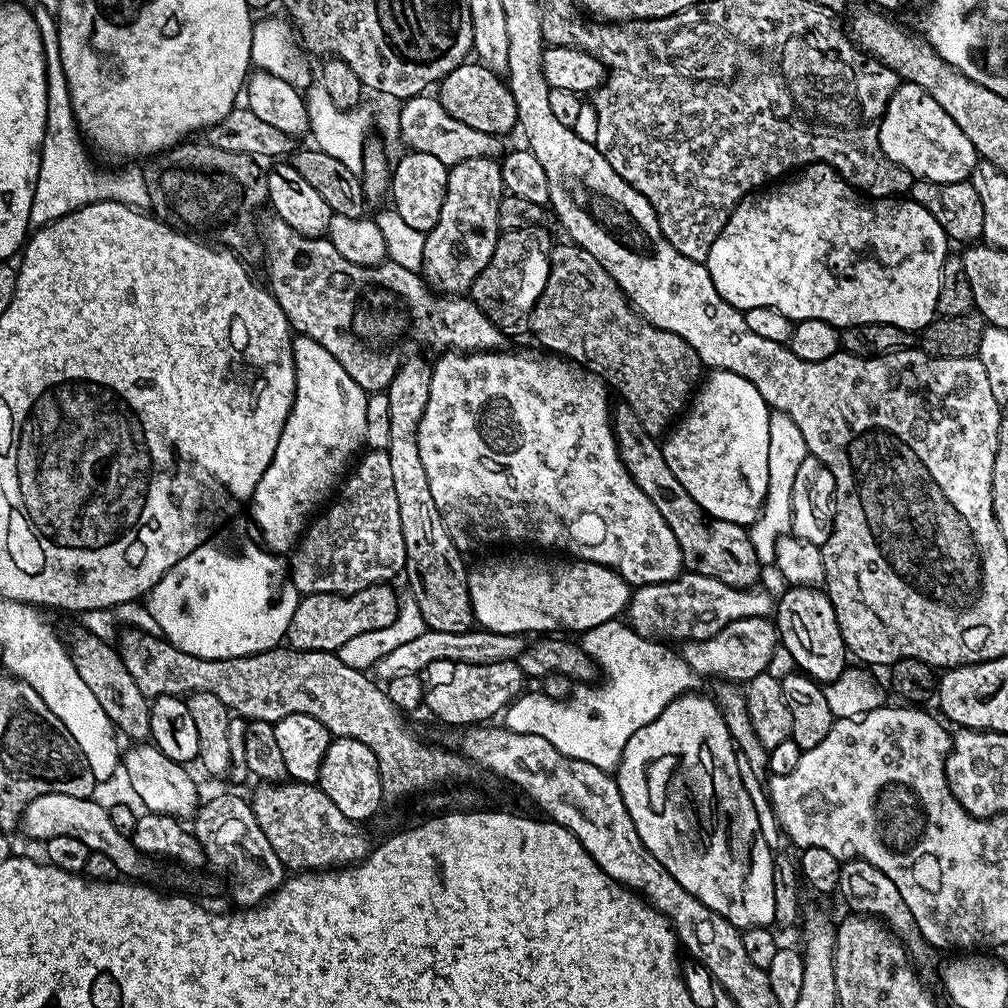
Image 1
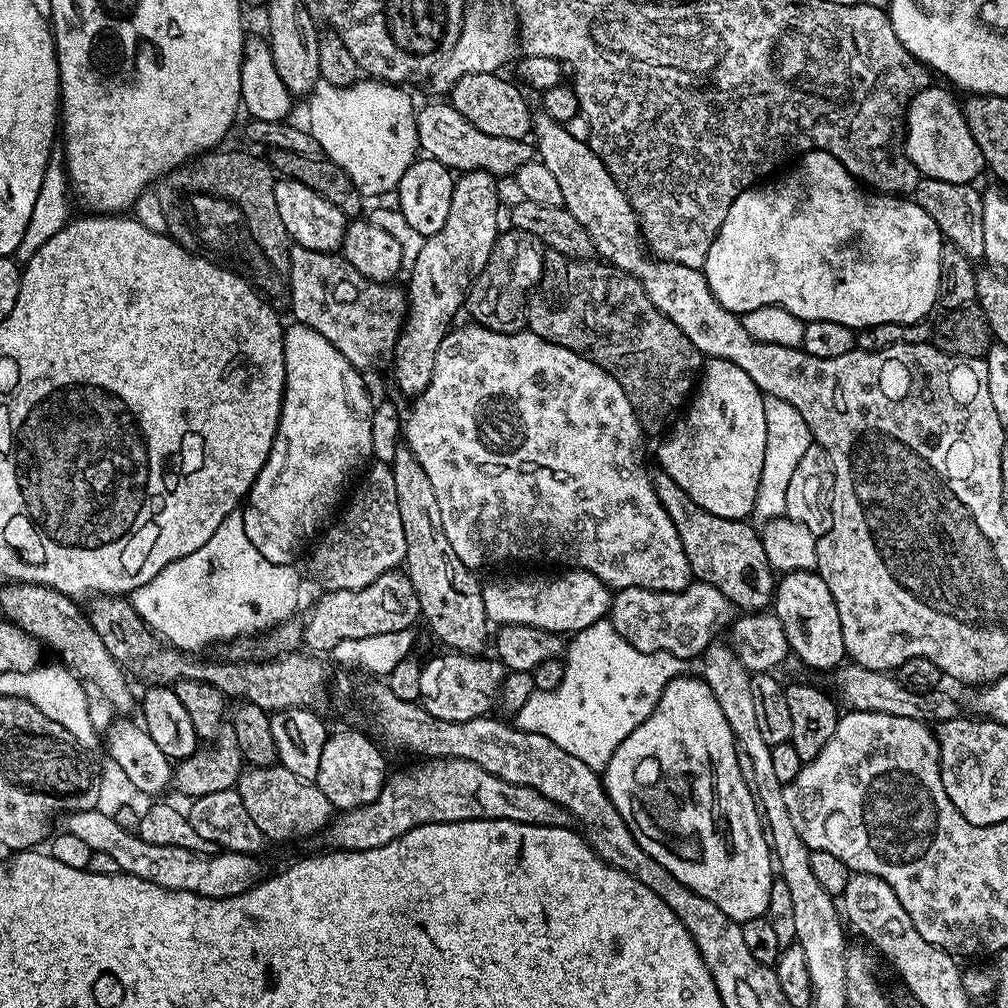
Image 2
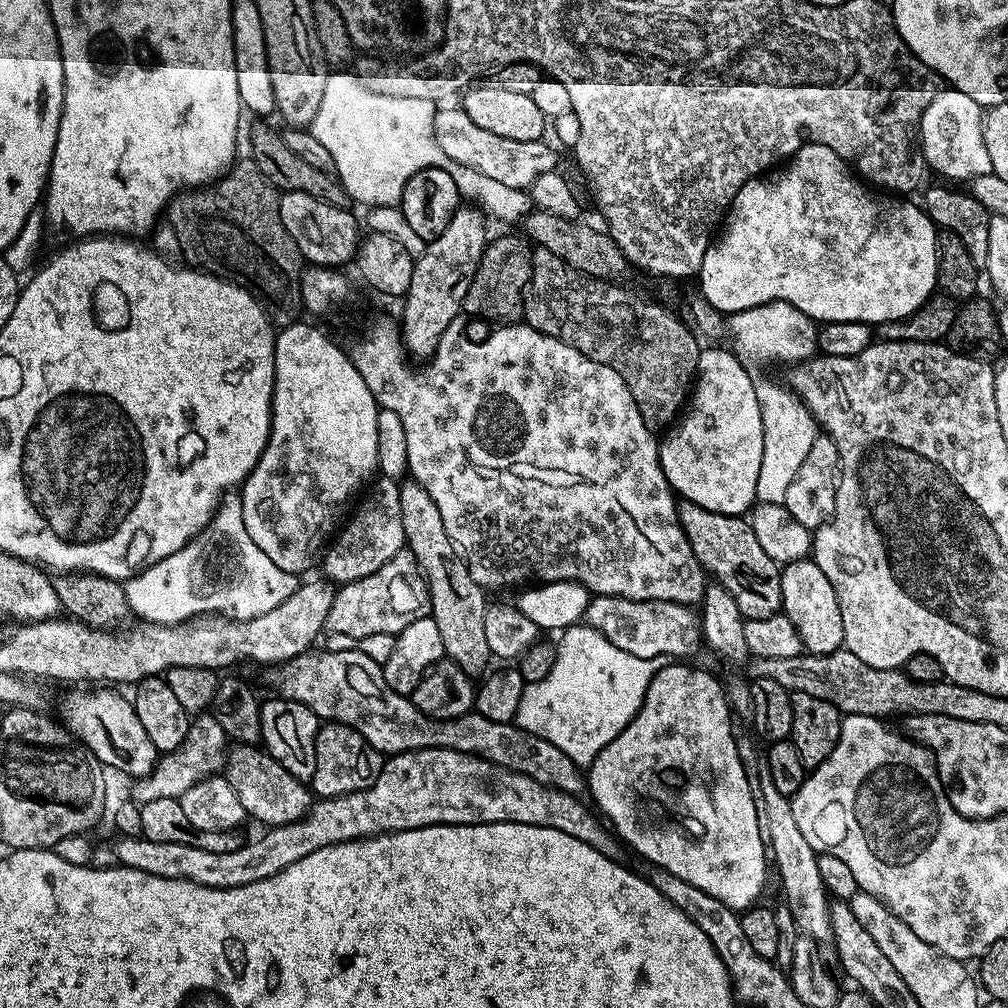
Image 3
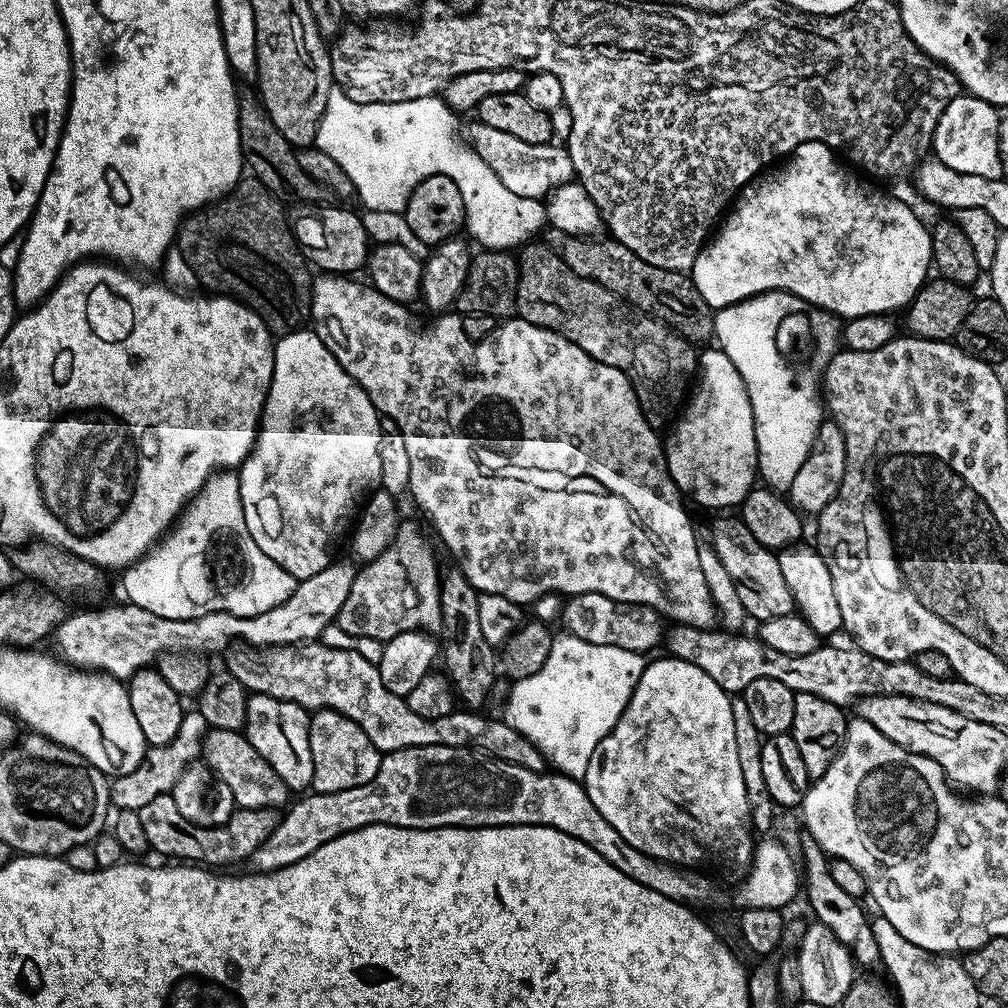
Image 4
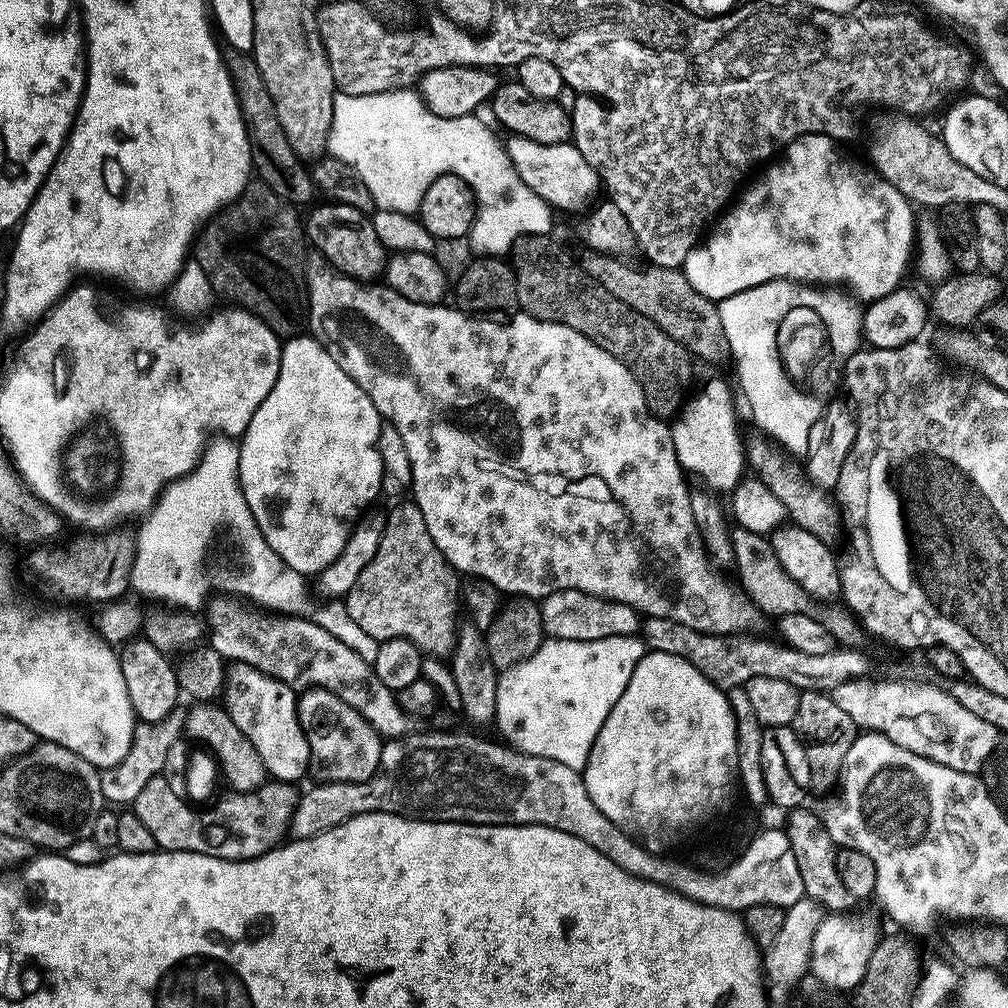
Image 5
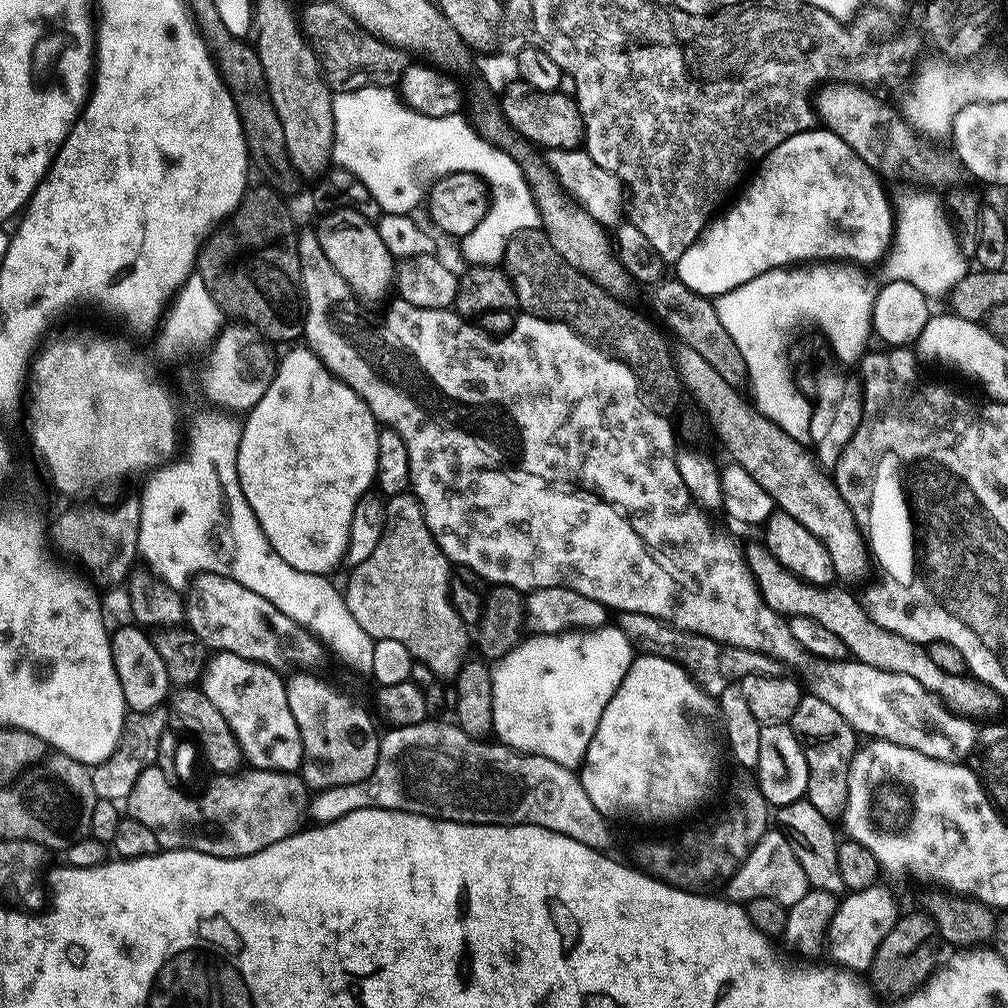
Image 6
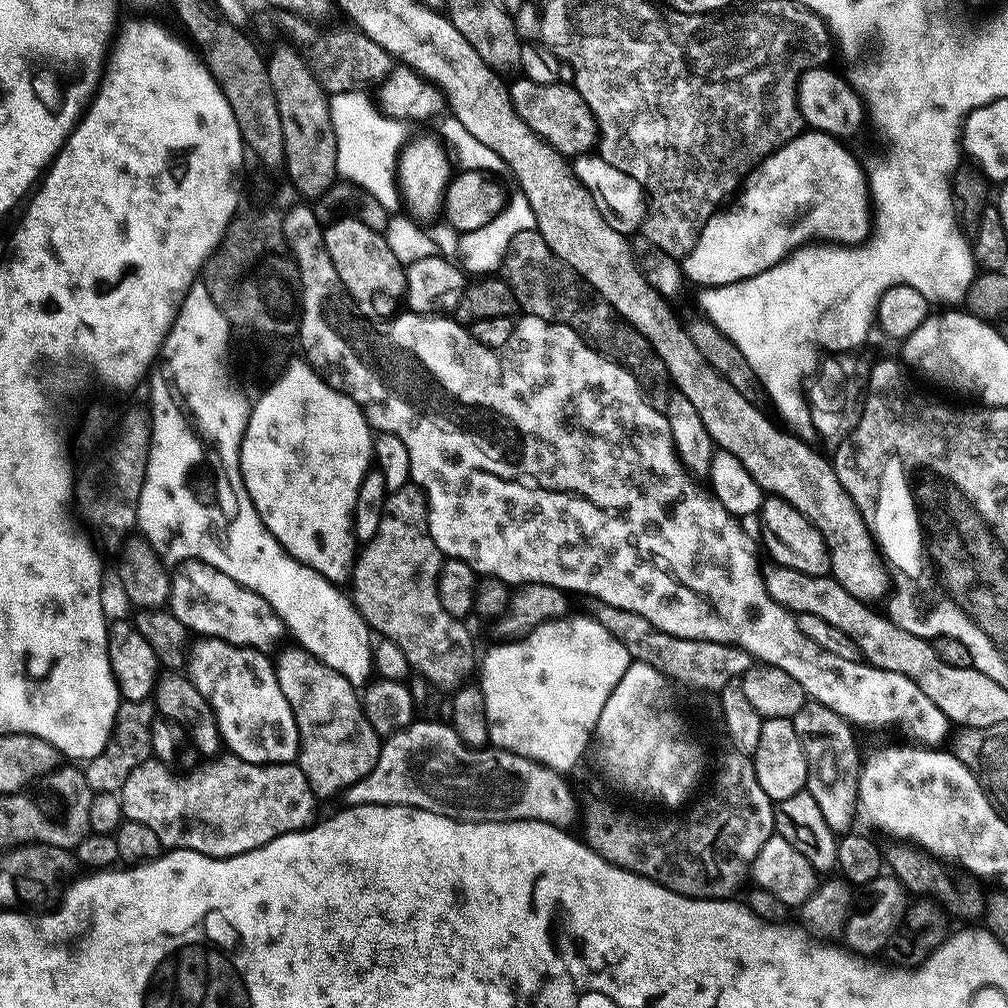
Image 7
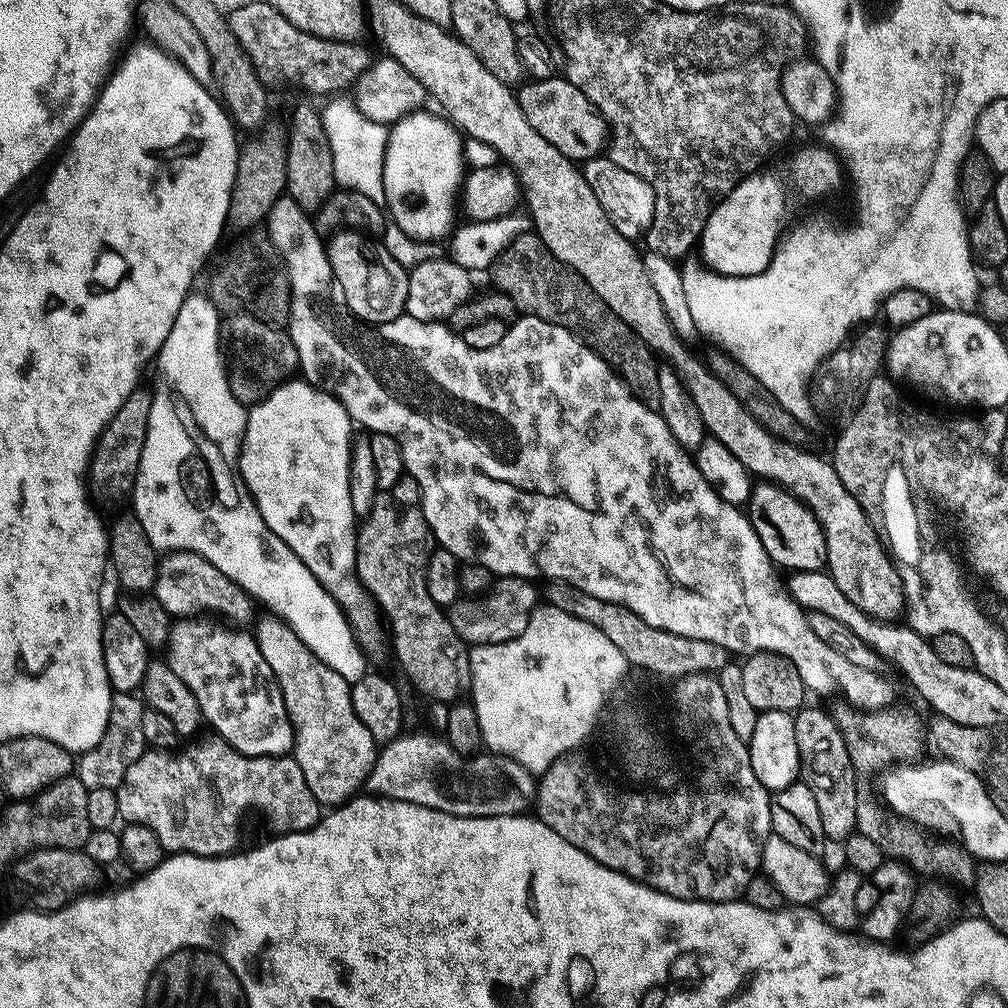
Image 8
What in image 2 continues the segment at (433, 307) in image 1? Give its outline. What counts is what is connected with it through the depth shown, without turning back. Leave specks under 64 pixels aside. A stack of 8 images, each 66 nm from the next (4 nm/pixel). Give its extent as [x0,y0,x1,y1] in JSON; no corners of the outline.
[286,246,408,370]

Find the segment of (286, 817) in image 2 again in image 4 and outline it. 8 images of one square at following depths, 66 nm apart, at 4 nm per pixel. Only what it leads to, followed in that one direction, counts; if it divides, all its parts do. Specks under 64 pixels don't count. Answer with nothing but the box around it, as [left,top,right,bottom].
[202,727,290,809]

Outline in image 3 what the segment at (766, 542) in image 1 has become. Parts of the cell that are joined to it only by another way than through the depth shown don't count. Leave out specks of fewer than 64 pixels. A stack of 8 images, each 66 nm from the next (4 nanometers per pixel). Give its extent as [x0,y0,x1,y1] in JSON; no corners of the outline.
[756,379,818,503]

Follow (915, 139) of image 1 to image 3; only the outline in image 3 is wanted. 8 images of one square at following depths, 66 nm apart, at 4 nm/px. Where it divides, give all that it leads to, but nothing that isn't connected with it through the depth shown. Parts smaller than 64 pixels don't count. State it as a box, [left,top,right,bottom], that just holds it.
[918,87,992,182]

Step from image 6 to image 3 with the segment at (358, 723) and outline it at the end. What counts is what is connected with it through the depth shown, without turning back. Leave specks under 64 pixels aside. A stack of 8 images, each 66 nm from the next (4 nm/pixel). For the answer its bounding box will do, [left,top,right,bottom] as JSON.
[310,723,385,797]

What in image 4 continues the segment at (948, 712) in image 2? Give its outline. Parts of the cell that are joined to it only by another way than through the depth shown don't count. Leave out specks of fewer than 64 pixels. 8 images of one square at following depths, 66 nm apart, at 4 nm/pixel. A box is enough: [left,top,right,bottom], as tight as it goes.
[666,623,966,712]

